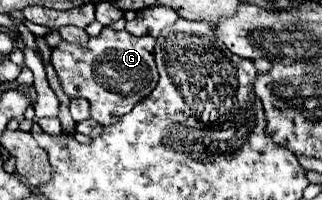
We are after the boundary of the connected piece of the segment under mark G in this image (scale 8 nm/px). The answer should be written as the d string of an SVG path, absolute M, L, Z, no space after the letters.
M103 27L101 35L91 37L87 45L61 43L53 49L51 65L57 71L63 91L69 97L83 97L91 105L91 117L99 125L117 123L157 85L157 67L153 61L153 37L135 37L127 31Z

